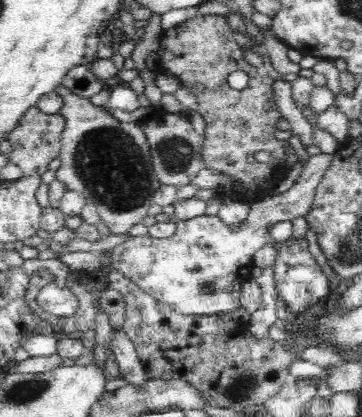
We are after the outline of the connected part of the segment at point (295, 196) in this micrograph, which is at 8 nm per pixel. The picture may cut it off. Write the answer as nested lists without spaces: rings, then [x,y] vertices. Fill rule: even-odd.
[[[317,153],[307,159],[301,175],[295,179],[291,189],[275,197],[265,197],[263,200],[250,201],[250,213],[247,220],[235,228],[227,228],[217,215],[203,215],[192,221],[176,221],[175,234],[168,239],[154,239],[148,236],[131,237],[125,243],[117,245],[112,254],[112,268],[123,274],[130,281],[139,285],[157,301],[169,303],[174,309],[185,315],[217,315],[231,312],[239,307],[240,293],[243,283],[252,279],[254,268],[253,256],[266,245],[268,230],[279,222],[295,221],[310,215],[316,195],[316,188],[323,179],[325,171],[331,167],[334,153]]]

